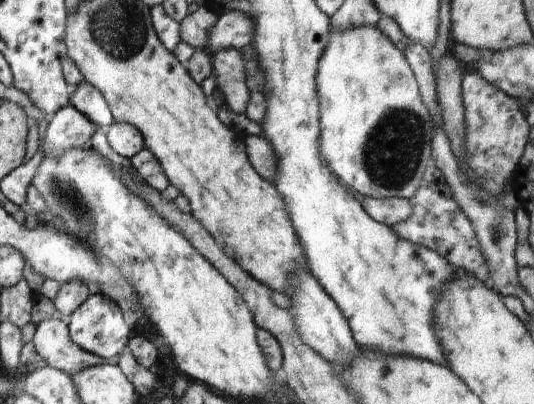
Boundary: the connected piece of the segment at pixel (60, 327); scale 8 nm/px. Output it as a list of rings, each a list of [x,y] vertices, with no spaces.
[[[58,315],[36,325],[32,342],[48,366],[70,376],[108,362],[104,357],[81,349],[70,338],[67,324]]]

